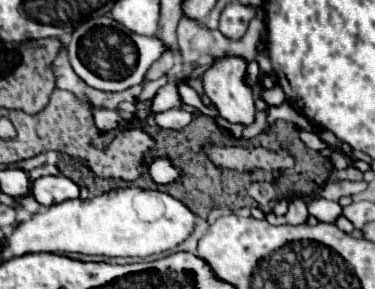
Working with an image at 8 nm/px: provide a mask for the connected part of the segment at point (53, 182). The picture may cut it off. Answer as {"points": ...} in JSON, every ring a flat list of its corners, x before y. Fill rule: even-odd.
{"points":[[45,176,45,178,35,180,33,194,39,204,51,206,55,202,79,198,79,186,65,176]]}

